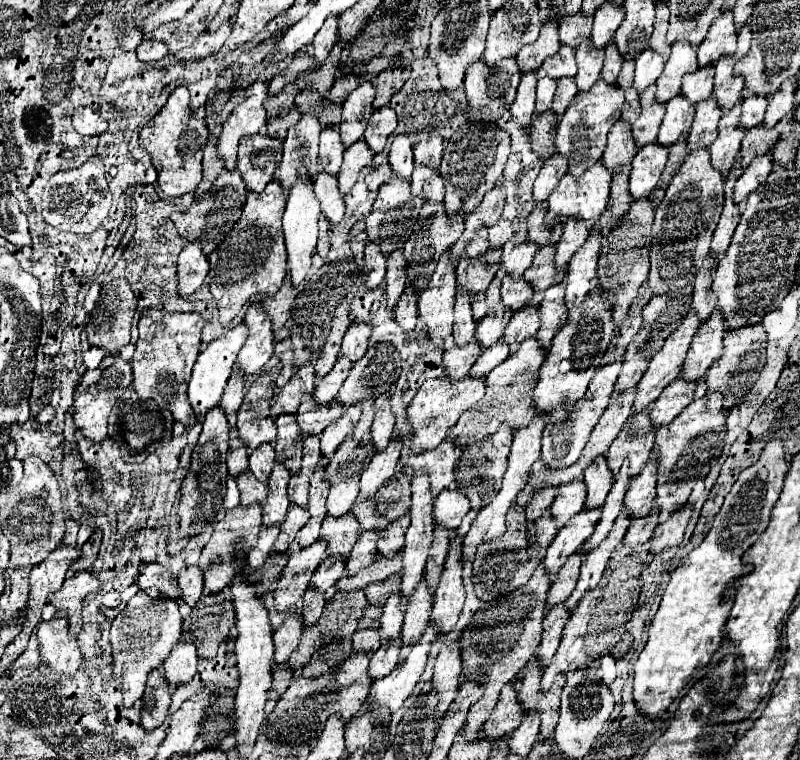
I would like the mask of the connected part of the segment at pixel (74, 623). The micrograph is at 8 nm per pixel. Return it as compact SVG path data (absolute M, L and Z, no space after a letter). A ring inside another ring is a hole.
M82 570L66 578L64 586L50 596L50 602L68 614L70 632L72 636L78 636L82 628L82 600L90 590L96 590L100 586L100 580L94 576L92 570Z

